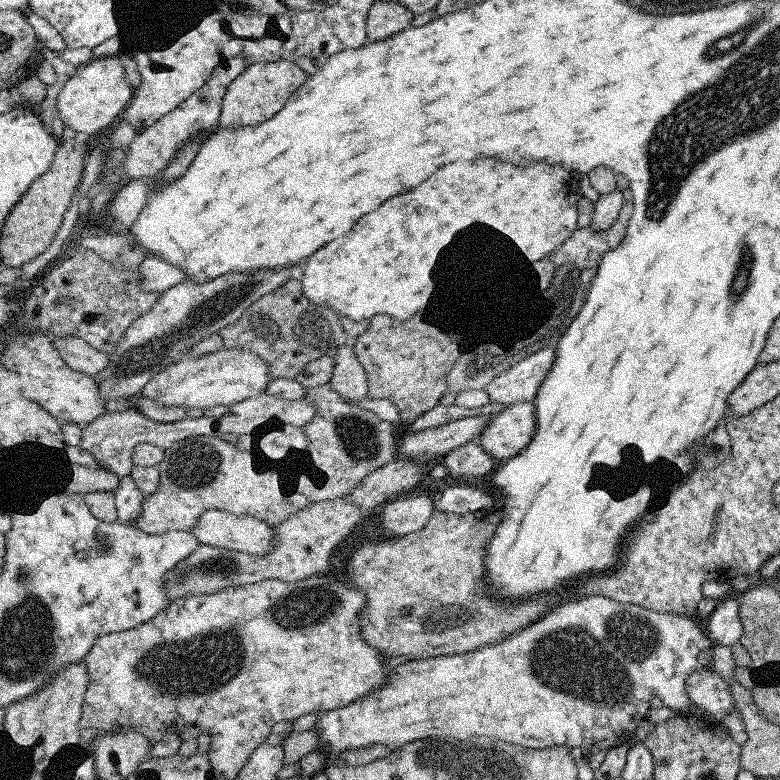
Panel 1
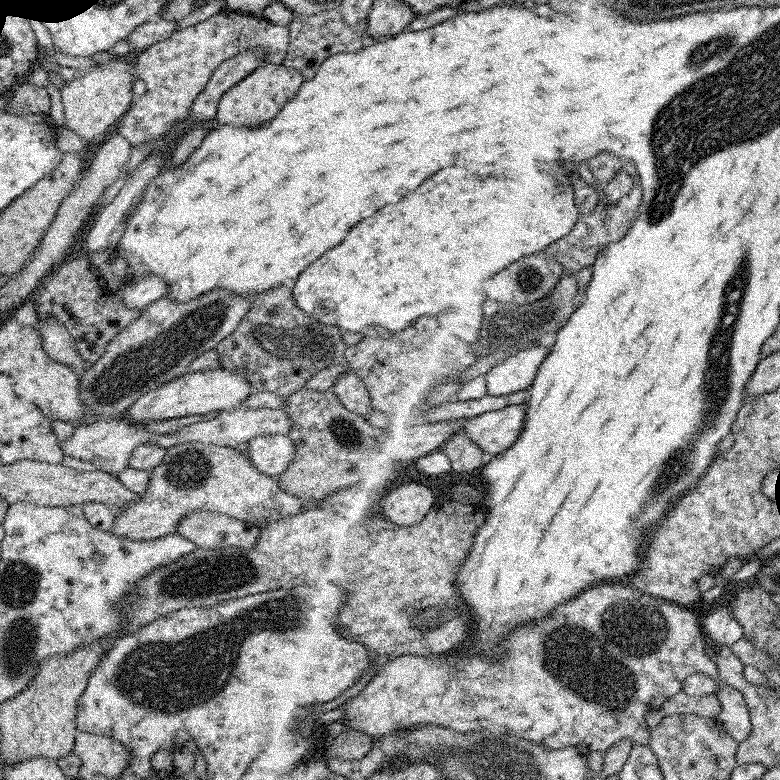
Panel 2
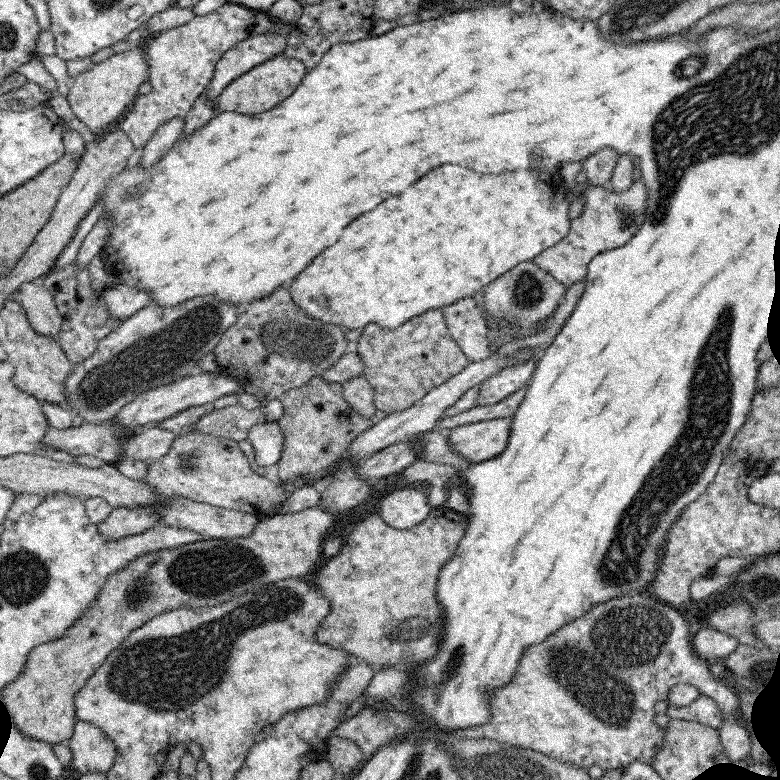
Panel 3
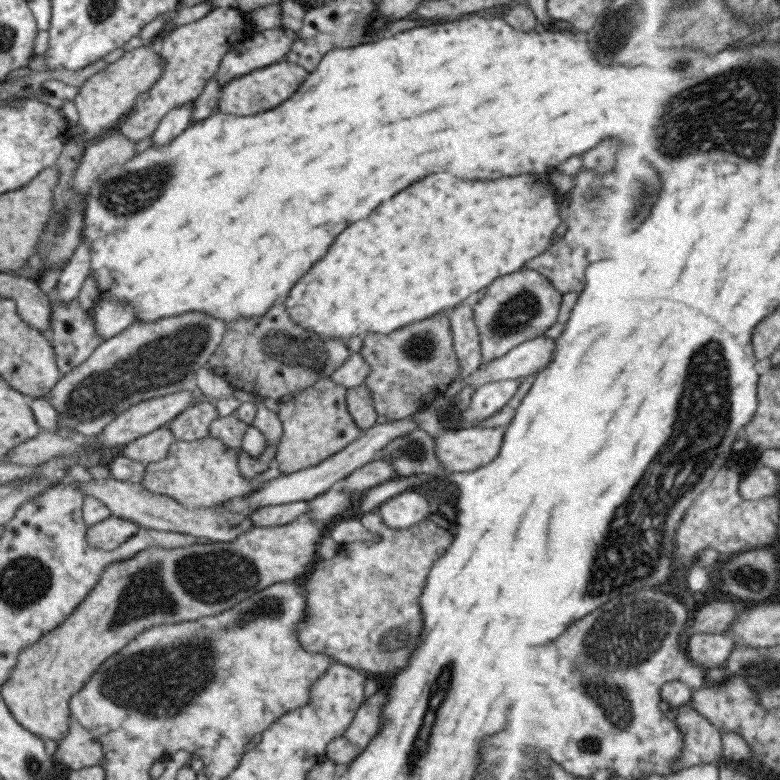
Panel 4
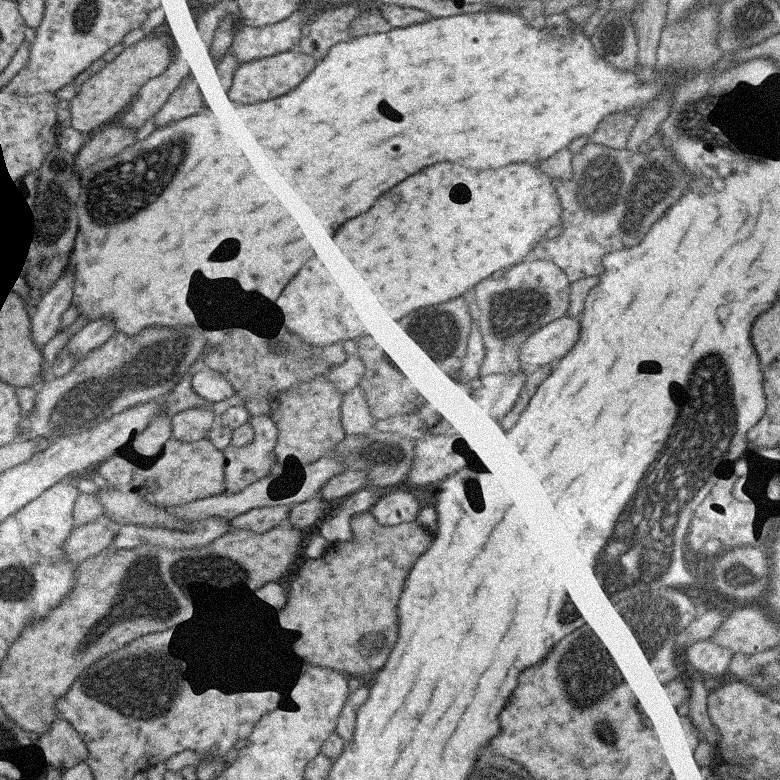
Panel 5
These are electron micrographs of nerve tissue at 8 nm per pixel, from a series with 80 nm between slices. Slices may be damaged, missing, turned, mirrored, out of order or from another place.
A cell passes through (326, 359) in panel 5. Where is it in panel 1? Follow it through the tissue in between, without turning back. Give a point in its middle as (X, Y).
(283, 328)

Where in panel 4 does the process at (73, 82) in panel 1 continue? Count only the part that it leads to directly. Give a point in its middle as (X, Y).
(109, 94)

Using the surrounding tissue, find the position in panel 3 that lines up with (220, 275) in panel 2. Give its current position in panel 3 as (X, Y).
(222, 268)

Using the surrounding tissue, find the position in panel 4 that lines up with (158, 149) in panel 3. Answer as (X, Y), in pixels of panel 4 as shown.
(157, 154)

